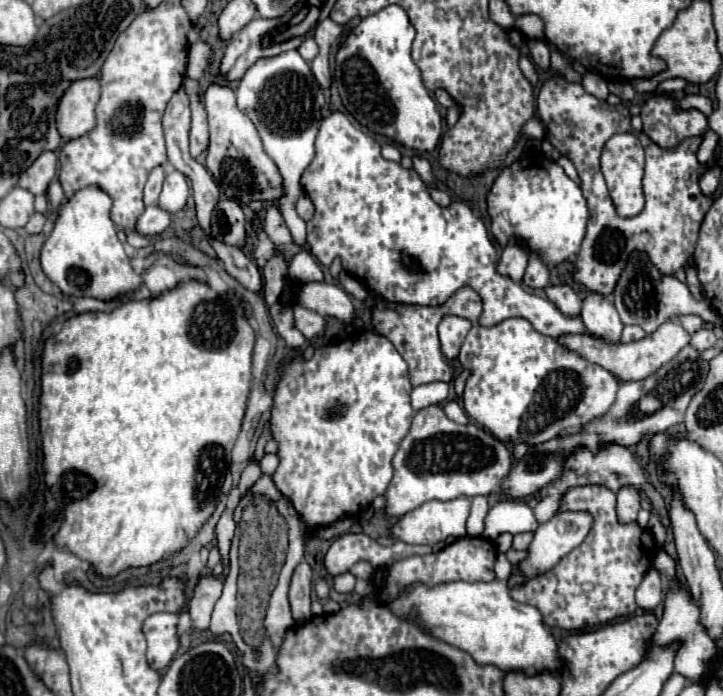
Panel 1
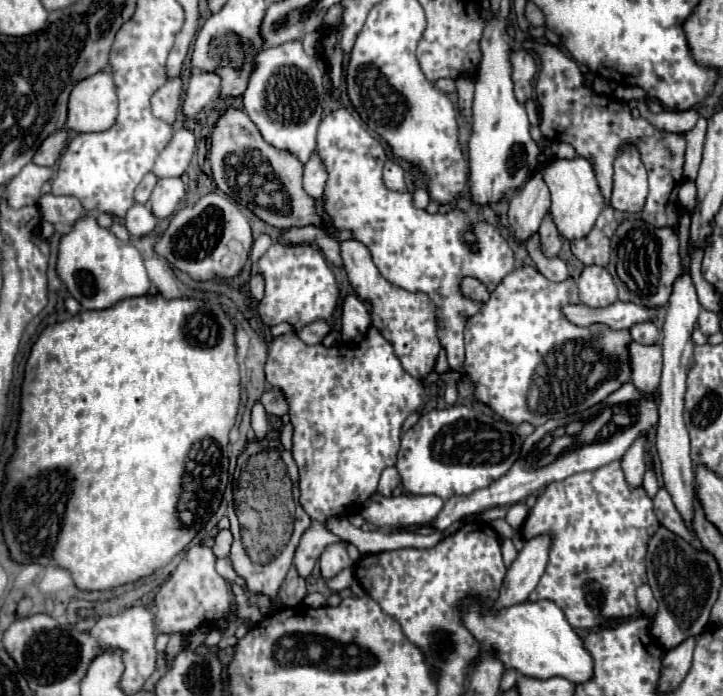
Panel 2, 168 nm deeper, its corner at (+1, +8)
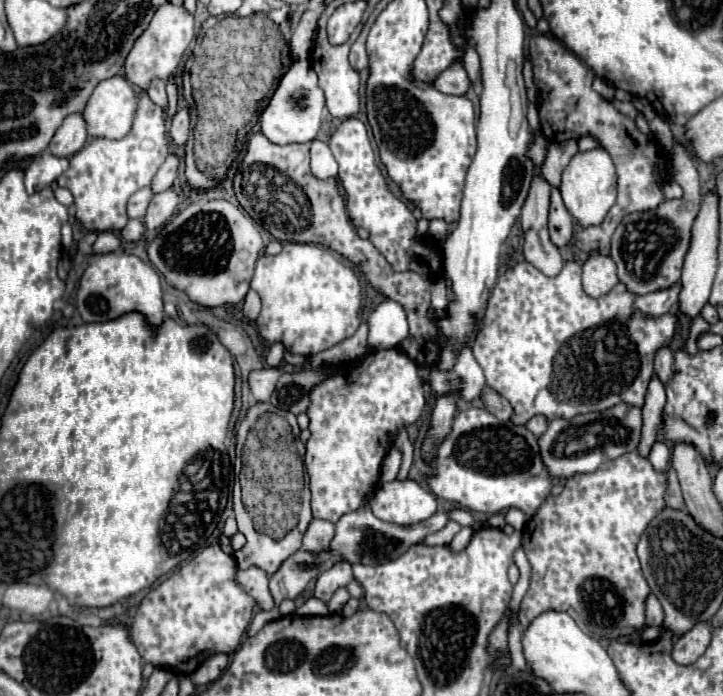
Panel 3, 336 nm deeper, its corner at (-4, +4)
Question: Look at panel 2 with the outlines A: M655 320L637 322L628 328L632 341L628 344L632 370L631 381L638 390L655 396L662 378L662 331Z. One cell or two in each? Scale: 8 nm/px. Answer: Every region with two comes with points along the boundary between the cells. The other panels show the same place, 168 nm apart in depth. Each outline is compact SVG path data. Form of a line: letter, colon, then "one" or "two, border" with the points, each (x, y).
A: two, border (632, 341), (646, 344), (659, 343)

